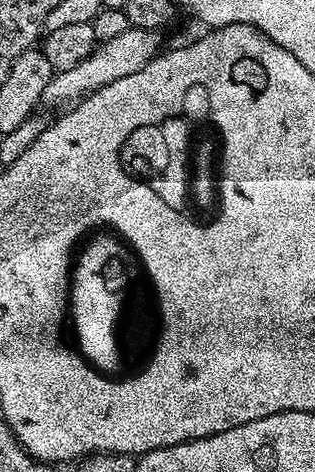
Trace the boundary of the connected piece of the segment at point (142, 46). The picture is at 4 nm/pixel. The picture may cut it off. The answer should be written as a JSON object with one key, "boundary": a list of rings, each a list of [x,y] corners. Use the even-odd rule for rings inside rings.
{"boundary":[[[131,25],[128,32],[122,33],[121,36],[99,43],[87,59],[80,61],[73,68],[55,73],[54,78],[48,82],[48,87],[44,88],[43,103],[72,104],[114,80],[132,76],[132,72],[140,72],[140,68],[144,68],[144,64],[148,64],[163,49],[162,36],[162,30],[141,30]]]}

